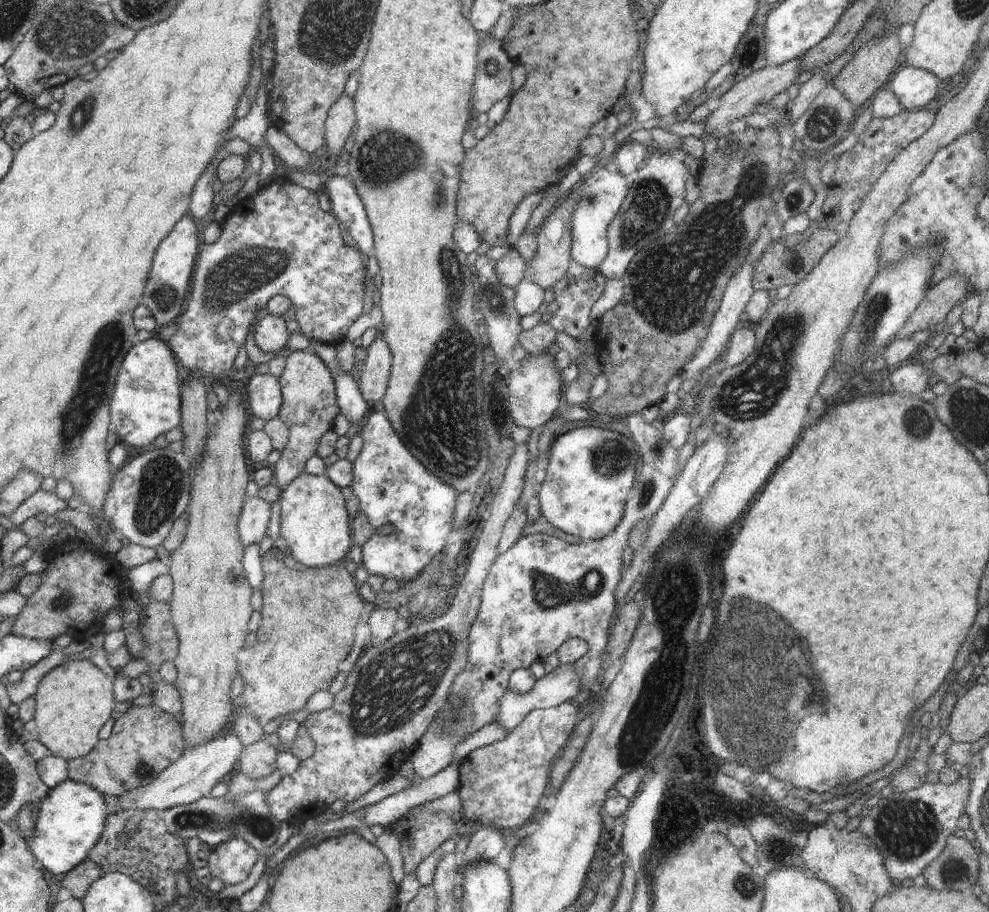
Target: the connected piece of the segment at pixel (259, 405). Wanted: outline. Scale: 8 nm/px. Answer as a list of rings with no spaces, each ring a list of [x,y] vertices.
[[[271,374],[251,377],[246,385],[247,406],[251,416],[272,420],[279,416],[283,396],[280,383]]]

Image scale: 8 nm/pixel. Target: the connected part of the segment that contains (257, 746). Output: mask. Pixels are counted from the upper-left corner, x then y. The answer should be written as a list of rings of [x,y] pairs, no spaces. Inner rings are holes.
[[[267,739],[256,741],[244,747],[238,766],[242,774],[252,780],[270,776],[278,768],[277,751]]]

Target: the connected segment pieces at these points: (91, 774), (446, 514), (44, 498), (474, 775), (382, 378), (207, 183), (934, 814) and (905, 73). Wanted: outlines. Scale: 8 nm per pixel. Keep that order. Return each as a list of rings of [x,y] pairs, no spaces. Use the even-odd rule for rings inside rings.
[[[154,703],[147,707],[132,704],[123,715],[115,719],[109,738],[100,739],[84,758],[67,762],[68,780],[88,784],[102,796],[122,796],[124,792],[150,784],[160,772],[178,760],[185,750],[180,722],[162,712]]]
[[[383,411],[368,416],[359,435],[362,448],[358,458],[351,462],[354,480],[350,487],[358,497],[361,511],[376,530],[361,546],[362,562],[369,575],[396,580],[402,588],[443,550],[445,537],[452,530],[457,494],[408,452]]]
[[[38,489],[28,500],[25,500],[10,516],[16,526],[25,523],[28,519],[35,518],[36,514],[58,514],[66,510],[67,500],[60,500],[54,490],[44,492]]]
[[[569,701],[547,709],[534,709],[526,718],[508,732],[504,740],[496,741],[484,748],[473,750],[460,762],[458,796],[462,800],[462,814],[466,820],[480,822],[482,826],[494,824],[502,830],[514,830],[527,824],[538,808],[542,795],[547,794],[549,784],[549,769],[554,760],[562,754],[562,749],[571,738],[584,710],[577,709]]]
[[[376,338],[367,348],[366,359],[358,366],[357,385],[367,403],[384,398],[392,366],[390,349],[384,338]]]
[[[208,163],[196,179],[189,206],[189,216],[194,218],[194,222],[204,220],[208,216],[208,212],[214,208],[212,199],[215,195],[212,191],[212,185],[215,178],[215,165]]]
[[[970,776],[960,777],[951,785],[926,781],[919,788],[880,798],[875,806],[865,811],[859,829],[879,848],[891,880],[914,879],[940,856],[948,837],[958,829],[958,818],[967,809],[970,789]]]
[[[910,66],[892,76],[887,86],[905,110],[923,108],[940,95],[940,80],[937,76]]]

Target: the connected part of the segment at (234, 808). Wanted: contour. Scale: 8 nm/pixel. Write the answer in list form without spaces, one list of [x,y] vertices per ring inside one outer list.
[[[248,792],[234,802],[228,798],[201,798],[194,804],[185,804],[175,806],[160,812],[162,822],[166,830],[174,836],[177,836],[183,842],[189,838],[197,836],[206,842],[211,848],[225,843],[228,839],[238,837],[244,839],[252,848],[258,852],[264,852],[278,840],[281,822],[270,812],[268,802],[266,802],[267,792]]]

